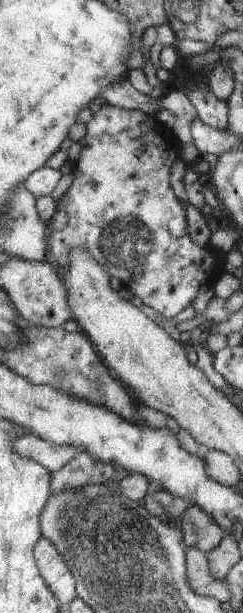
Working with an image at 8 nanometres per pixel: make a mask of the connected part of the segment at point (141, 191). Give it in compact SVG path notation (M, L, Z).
M112 105L103 106L98 111L93 112L92 119L85 124L85 136L80 141L82 151L77 162L72 163L71 174L75 174L69 190L63 196L64 202L60 200L56 202L57 210L62 210L68 214L68 222L63 230L49 228L47 234L47 250L53 258L59 263L64 270L69 270L69 254L76 251L77 248L85 248L85 252L89 255L91 260L101 266L101 270L109 276L109 278L117 278L121 282L121 288L127 293L131 293L134 298L139 300L142 304L153 308L157 314L166 317L167 319L175 318L181 311L189 311L189 306L193 304L199 288L203 285L211 287L215 280L224 273L223 265L226 262L226 254L223 251L215 248L210 242L206 245L200 246L193 242L190 238L188 224L186 222L186 208L183 202L176 198L171 186L169 186L169 174L171 174L171 167L178 159L178 152L182 149L180 141L175 137L167 126L164 126L155 115L149 115L145 112L121 109Z

